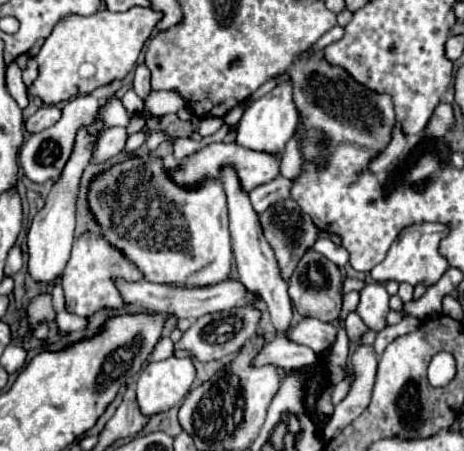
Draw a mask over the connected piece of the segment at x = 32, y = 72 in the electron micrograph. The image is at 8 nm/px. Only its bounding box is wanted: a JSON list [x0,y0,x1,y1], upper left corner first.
[22,57,38,87]

